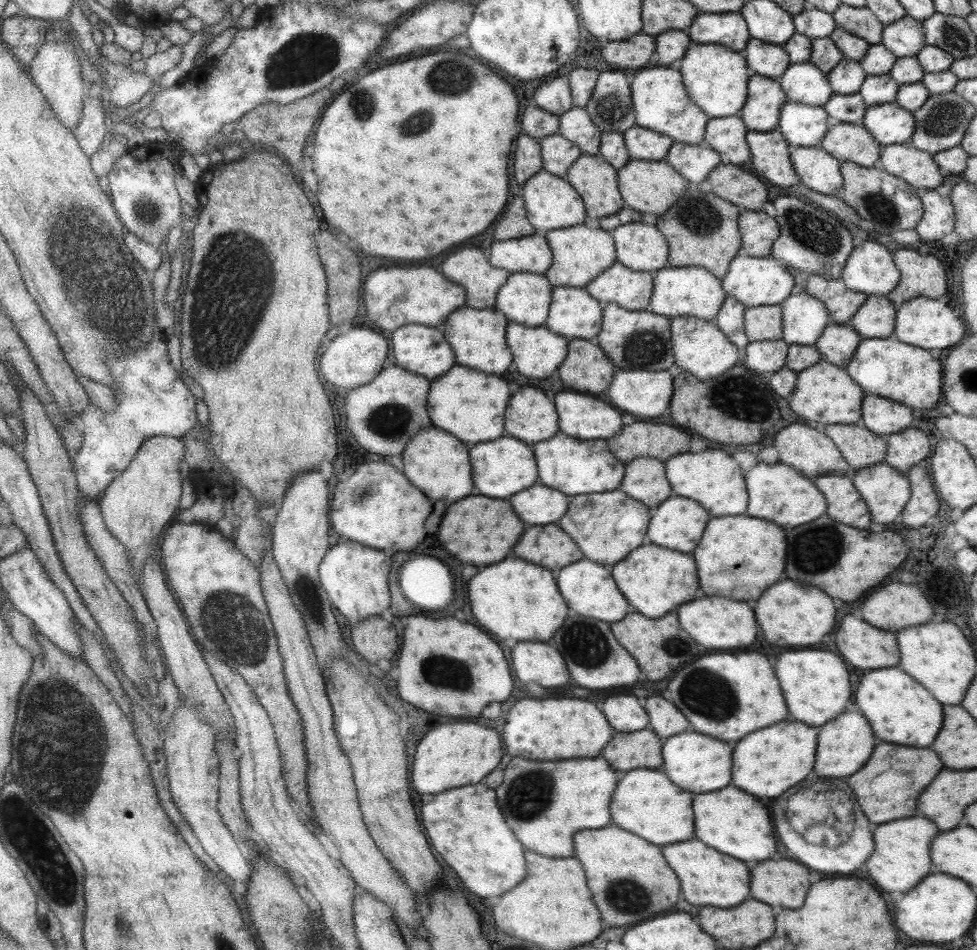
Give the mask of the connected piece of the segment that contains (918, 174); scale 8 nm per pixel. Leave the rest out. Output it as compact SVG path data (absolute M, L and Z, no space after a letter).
M907 143L883 146L877 165L919 191L934 190L943 183L944 173L936 166L932 154Z

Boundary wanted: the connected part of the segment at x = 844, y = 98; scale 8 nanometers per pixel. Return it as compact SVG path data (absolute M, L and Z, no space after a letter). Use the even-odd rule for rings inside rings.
M855 92L853 94L833 93L830 100L822 108L831 122L862 125L867 107L862 102L862 96Z

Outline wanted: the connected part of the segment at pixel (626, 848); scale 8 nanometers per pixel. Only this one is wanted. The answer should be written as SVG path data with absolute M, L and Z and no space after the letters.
M617 826L601 830L581 830L573 836L575 858L581 862L593 902L601 920L611 926L625 926L649 920L651 916L669 910L679 900L679 882L665 864L661 850L635 834Z

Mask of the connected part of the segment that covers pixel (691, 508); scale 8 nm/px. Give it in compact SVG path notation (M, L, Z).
M673 494L652 509L645 534L645 542L653 543L669 550L691 552L697 546L708 520L709 513L699 503Z

